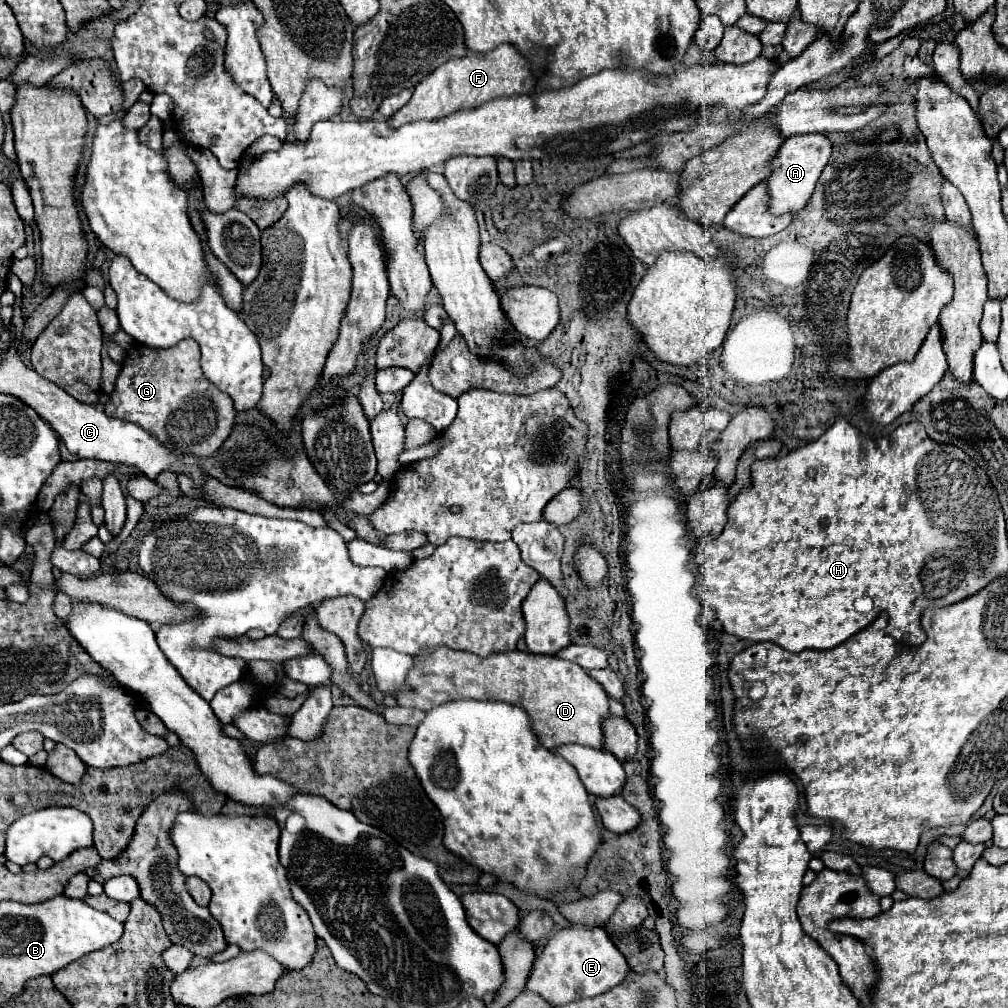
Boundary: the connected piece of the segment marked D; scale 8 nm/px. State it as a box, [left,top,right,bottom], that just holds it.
[396,648,610,750]

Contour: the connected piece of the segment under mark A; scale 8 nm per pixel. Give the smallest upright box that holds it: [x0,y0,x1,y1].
[766,134,832,216]

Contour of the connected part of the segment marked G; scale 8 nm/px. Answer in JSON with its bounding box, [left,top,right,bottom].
[104,338,236,458]

